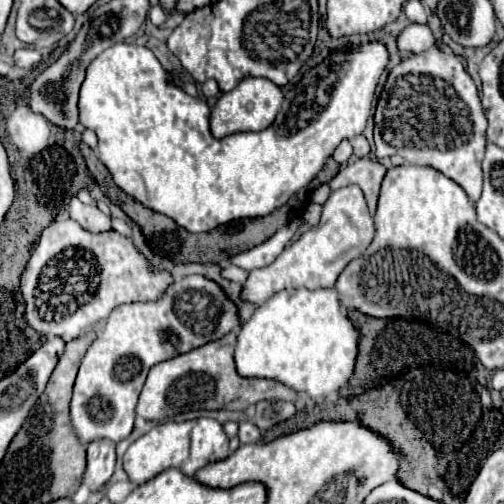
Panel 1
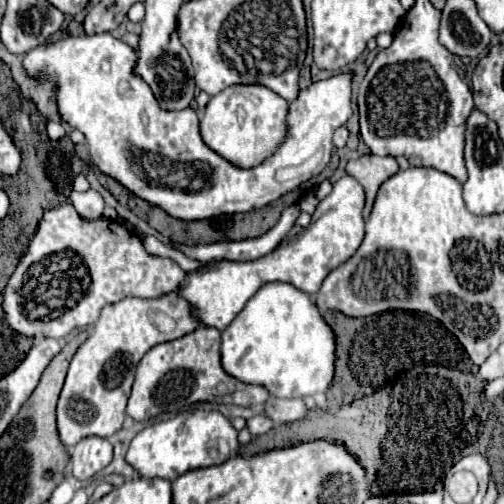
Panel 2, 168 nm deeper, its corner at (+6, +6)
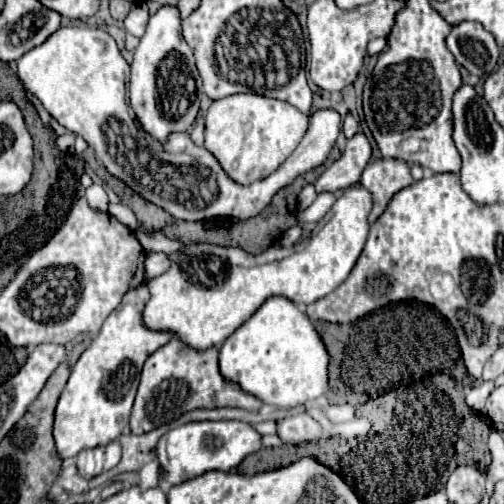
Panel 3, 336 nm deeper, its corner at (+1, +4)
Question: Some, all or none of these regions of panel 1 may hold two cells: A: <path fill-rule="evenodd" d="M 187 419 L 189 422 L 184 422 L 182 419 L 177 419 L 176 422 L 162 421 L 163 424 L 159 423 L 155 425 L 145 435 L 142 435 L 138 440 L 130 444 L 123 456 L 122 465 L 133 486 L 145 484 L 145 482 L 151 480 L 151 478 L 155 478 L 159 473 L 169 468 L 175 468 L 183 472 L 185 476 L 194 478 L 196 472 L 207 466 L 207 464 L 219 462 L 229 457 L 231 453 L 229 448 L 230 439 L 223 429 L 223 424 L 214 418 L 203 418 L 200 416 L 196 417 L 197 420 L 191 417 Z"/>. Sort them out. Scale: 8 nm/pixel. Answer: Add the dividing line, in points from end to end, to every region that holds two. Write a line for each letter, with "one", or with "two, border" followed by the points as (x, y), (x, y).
A: one

